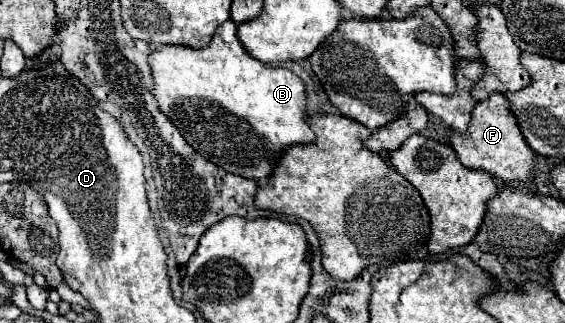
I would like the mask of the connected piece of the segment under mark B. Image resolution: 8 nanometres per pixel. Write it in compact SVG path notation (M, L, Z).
M232 20L218 26L212 40L204 48L188 46L156 46L148 56L148 64L154 78L152 94L160 112L180 130L184 140L206 160L224 168L226 172L246 176L262 182L270 176L278 156L292 144L314 142L314 132L306 124L306 96L304 82L286 68L274 68L262 64L244 52L236 36L236 24Z

